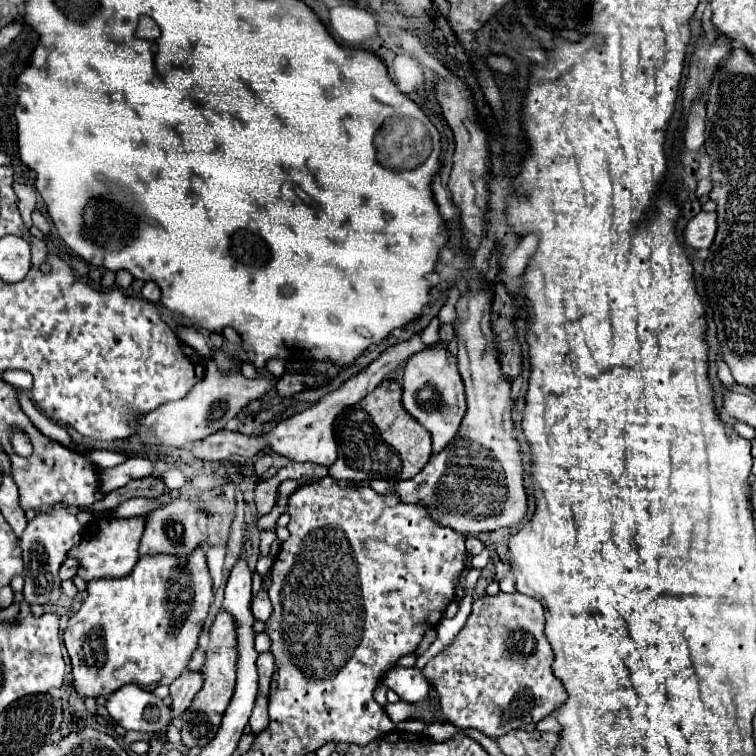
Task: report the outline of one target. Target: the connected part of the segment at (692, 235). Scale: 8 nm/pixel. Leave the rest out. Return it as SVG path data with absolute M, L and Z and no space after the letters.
M699 212L685 228L685 244L701 250L713 244L717 234L717 214L715 212Z

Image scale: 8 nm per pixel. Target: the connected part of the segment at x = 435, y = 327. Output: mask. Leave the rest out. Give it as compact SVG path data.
M437 317L433 318L430 324L423 330L423 334L421 334L421 340L425 342L425 344L439 344L439 328L440 322Z

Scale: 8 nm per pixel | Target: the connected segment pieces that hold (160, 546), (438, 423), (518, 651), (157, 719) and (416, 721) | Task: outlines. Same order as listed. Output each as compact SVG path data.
M177 498L165 508L159 508L155 512L149 512L145 534L139 546L141 556L155 556L155 554L171 554L171 556L189 556L195 548L205 544L207 534L203 532L199 520L203 516L203 510L197 502L187 498Z
M441 346L427 348L409 358L403 372L403 408L431 432L433 454L441 452L459 430L465 412L465 390L463 380L457 372L457 358Z
M499 592L497 596L483 596L473 602L473 610L455 636L451 644L447 644L437 656L433 656L423 674L427 682L439 692L441 696L441 720L453 724L455 728L475 728L485 736L497 740L499 736L507 734L515 728L525 728L527 724L537 724L541 718L555 712L563 698L567 698L561 680L557 680L551 672L553 650L545 636L545 610L543 606L519 592L505 594Z
M127 684L107 698L109 716L125 730L163 734L171 724L171 708L153 692Z
M409 718L409 720L405 720L405 722L399 722L397 728L403 730L403 732L423 732L423 730L427 728L427 724L425 724L425 720L421 720L421 718Z

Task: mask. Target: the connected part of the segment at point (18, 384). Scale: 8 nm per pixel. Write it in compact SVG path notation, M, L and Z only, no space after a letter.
M5 370L5 372L1 374L1 378L3 378L5 382L11 382L17 390L29 390L31 384L33 384L31 374L25 372L25 370Z

